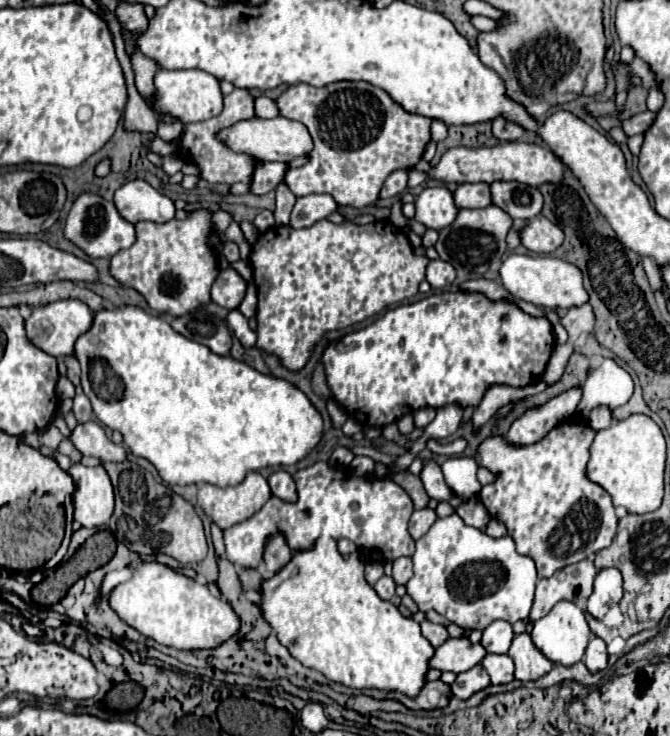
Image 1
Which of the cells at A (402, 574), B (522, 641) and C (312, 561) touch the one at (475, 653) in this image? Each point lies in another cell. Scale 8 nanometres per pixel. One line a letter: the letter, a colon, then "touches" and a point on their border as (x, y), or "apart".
A: apart
B: apart
C: touches (429, 658)

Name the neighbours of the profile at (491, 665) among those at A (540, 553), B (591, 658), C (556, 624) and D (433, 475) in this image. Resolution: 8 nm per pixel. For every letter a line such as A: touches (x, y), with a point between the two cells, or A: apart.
A: apart
B: apart
C: apart
D: apart

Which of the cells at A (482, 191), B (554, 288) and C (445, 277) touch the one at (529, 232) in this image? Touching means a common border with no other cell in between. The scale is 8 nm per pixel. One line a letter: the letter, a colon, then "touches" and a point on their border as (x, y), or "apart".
A: apart
B: touches (537, 254)
C: apart

